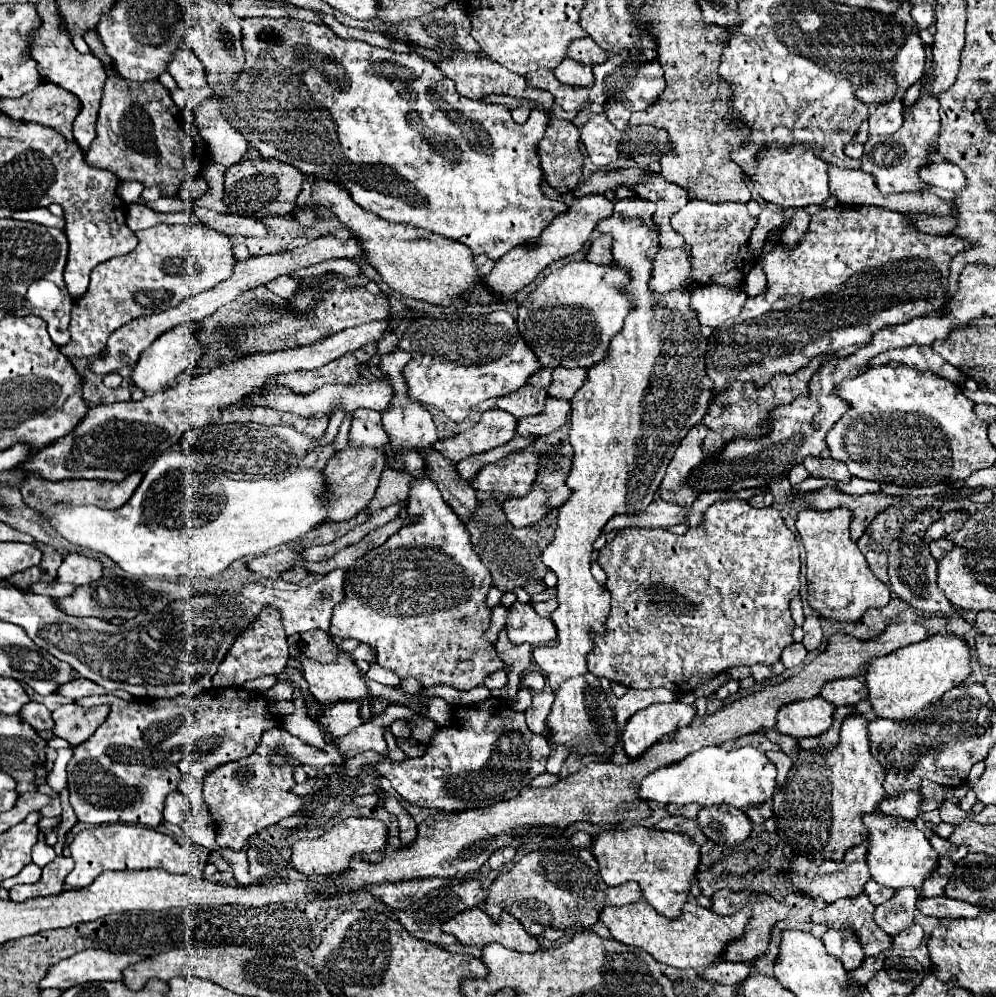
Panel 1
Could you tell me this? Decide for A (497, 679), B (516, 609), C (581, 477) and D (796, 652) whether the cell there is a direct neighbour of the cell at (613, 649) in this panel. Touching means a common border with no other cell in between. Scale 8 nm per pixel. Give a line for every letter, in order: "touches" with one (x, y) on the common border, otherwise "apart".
A: apart
B: apart
C: touches (599, 636)
D: touches (784, 649)

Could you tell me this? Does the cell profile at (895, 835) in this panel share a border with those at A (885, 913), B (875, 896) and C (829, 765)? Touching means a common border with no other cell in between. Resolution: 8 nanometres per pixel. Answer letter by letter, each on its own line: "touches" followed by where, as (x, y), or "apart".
A: touches (909, 886)
B: touches (883, 885)
C: touches (866, 825)

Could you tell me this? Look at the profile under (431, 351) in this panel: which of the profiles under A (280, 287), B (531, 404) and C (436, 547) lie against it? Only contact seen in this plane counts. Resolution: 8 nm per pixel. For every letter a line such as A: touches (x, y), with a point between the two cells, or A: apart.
A: apart
B: touches (522, 385)
C: touches (405, 378)

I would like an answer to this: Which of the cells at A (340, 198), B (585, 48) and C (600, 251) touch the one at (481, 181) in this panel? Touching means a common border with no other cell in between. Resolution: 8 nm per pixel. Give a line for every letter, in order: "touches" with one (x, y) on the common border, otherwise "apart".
A: touches (392, 221)
B: apart
C: apart

